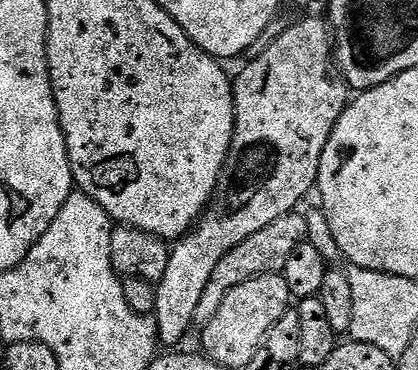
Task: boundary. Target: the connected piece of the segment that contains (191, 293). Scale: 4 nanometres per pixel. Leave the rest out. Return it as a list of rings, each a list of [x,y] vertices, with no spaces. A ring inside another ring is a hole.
[[[323,16],[308,17],[297,25],[288,25],[278,39],[267,42],[265,49],[234,77],[236,95],[236,126],[232,149],[220,171],[220,181],[216,184],[216,195],[212,204],[204,210],[192,230],[184,234],[171,246],[170,263],[166,263],[166,275],[155,282],[158,303],[154,320],[160,336],[159,344],[176,347],[188,333],[188,328],[196,325],[198,302],[214,267],[222,260],[226,251],[234,251],[242,239],[250,239],[254,231],[270,227],[274,219],[293,212],[296,205],[308,192],[317,188],[316,180],[322,163],[322,151],[344,113],[350,100],[350,90],[343,80],[334,76],[334,46],[330,26]]]

